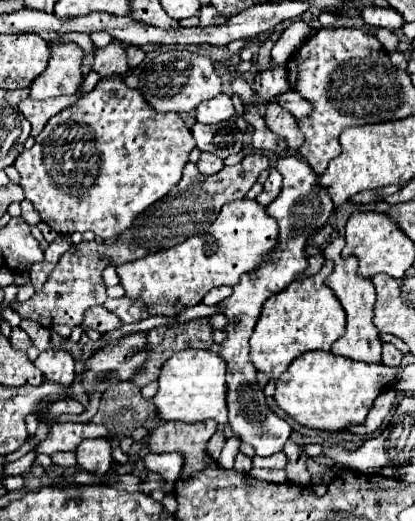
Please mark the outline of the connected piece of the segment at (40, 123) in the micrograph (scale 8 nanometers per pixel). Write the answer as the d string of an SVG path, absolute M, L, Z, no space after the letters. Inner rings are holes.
M72 95L72 97L54 97L54 99L46 99L46 101L34 101L30 97L24 99L18 107L20 107L22 115L32 125L30 137L36 137L44 129L44 125L48 123L50 117L54 117L62 109L70 107L72 103L76 103L76 99L78 99L78 95Z

